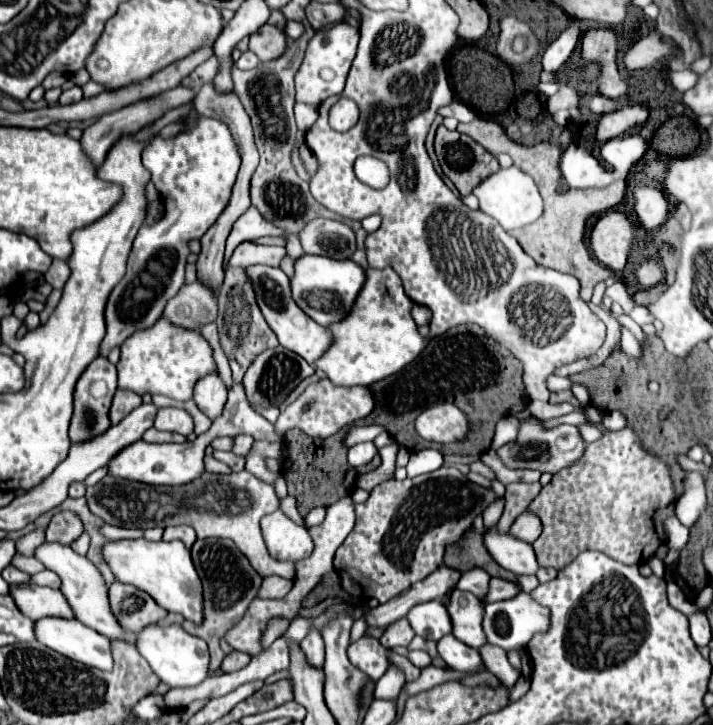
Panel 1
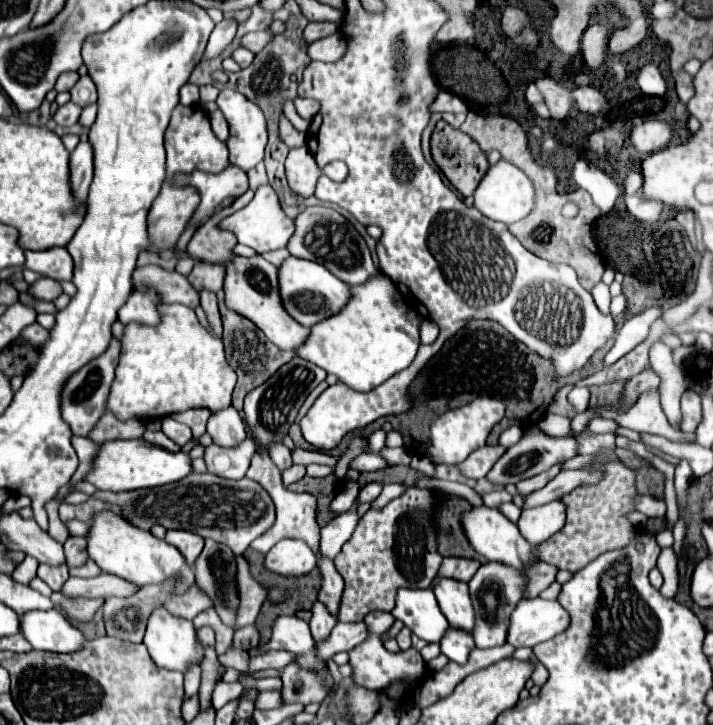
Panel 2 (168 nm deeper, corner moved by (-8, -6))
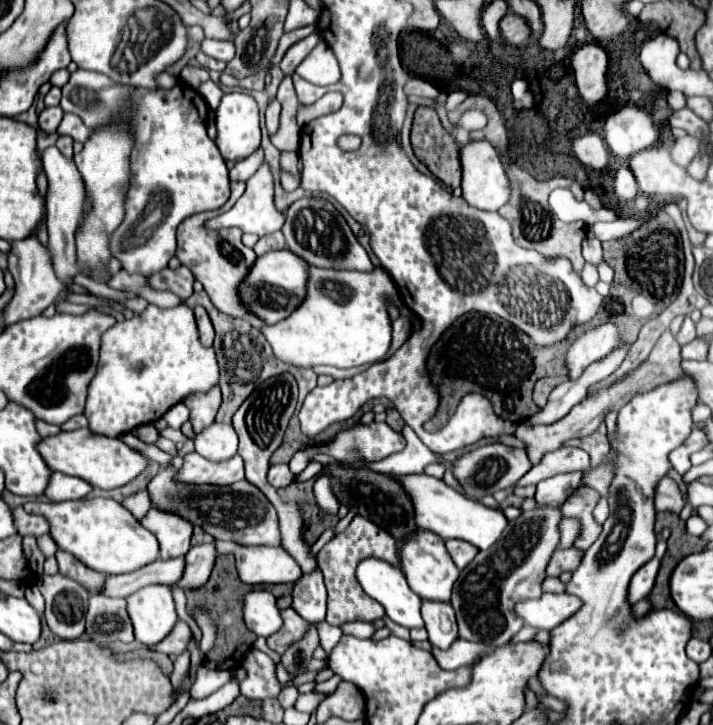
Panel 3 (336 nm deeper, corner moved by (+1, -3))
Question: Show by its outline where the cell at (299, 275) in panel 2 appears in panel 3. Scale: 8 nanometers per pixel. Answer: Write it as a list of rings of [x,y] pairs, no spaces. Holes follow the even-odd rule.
[[[288,249],[270,251],[258,257],[250,277],[246,277],[246,285],[242,285],[242,301],[246,301],[246,305],[250,305],[250,309],[254,309],[254,313],[258,313],[258,317],[270,325],[290,317],[306,299],[306,287],[310,279],[310,271],[306,267],[306,261]]]

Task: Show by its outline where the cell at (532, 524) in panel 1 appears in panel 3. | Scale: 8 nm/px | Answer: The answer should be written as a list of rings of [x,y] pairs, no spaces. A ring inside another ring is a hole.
[[[562,473],[558,477],[550,477],[546,481],[540,481],[536,487],[536,505],[538,509],[550,507],[550,509],[560,509],[562,503],[568,497],[568,491],[572,493],[580,485],[582,473]]]

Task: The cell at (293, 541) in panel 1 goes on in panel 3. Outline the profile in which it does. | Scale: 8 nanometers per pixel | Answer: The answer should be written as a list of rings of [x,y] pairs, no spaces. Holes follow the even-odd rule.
[[[216,541],[217,557],[221,554],[234,553],[236,555],[236,567],[238,575],[244,583],[296,583],[302,577],[300,565],[290,557],[290,553],[284,547],[276,545],[240,546],[232,541]]]

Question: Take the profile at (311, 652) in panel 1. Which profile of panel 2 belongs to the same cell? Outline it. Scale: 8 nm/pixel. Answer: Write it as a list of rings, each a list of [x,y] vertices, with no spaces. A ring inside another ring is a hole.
[[[313,602],[313,608],[311,608],[311,620],[309,620],[309,626],[311,626],[311,634],[315,640],[323,640],[325,636],[329,636],[331,628],[337,624],[337,618],[331,616],[331,612],[327,612],[327,608],[323,604]]]

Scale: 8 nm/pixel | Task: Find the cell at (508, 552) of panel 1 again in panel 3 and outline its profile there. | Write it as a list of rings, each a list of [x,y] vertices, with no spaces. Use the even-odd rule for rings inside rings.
[[[404,475],[398,479],[402,481],[402,485],[406,485],[406,489],[410,489],[410,497],[414,497],[416,525],[420,529],[428,529],[428,531],[436,533],[444,541],[462,539],[482,551],[482,549],[488,549],[490,545],[494,545],[508,525],[508,521],[500,509],[492,509],[478,501],[466,499],[464,495],[460,495],[458,491],[448,487],[442,479],[434,479],[430,475]]]

